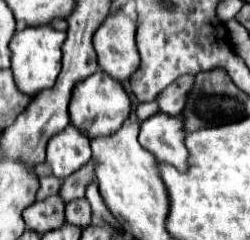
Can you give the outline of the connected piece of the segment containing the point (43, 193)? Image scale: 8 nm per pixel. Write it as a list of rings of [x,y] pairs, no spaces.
[[[53,175],[41,177],[41,187],[37,191],[37,199],[41,201],[41,199],[45,199],[49,195],[57,195],[59,189],[61,189],[61,179],[59,177],[53,177]]]

